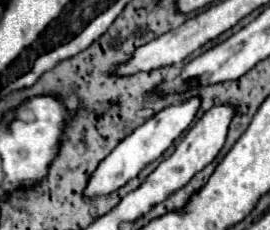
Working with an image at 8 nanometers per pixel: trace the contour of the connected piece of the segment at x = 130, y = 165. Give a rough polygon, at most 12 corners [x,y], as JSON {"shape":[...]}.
{"shape":[[197,96],[137,130],[91,174],[87,198],[111,194],[189,128]]}

